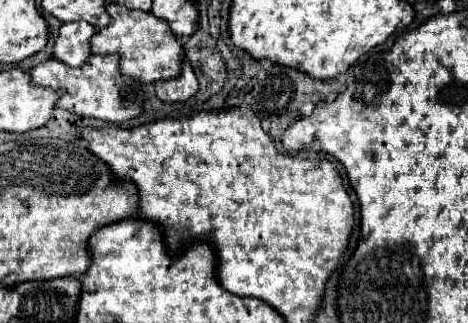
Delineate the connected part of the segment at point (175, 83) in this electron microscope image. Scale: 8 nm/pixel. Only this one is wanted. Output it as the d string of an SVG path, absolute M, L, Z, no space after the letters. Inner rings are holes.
M184 61L178 77L156 81L154 83L154 89L156 89L158 99L162 99L166 103L186 101L188 97L192 97L198 91L198 81L196 81L196 75L194 75L190 63Z

